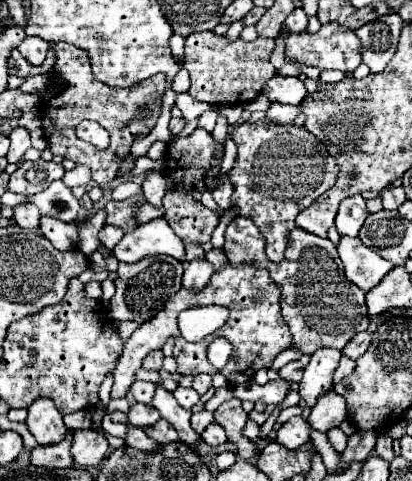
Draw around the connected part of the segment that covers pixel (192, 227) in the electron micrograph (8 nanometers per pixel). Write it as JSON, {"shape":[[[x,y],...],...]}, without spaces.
{"shape":[[[197,127],[191,135],[187,137],[173,137],[171,145],[165,151],[165,167],[163,167],[163,175],[171,181],[171,189],[167,189],[165,197],[163,197],[163,207],[165,207],[165,219],[171,225],[171,229],[175,231],[175,235],[185,243],[185,245],[203,245],[211,239],[213,229],[219,223],[219,215],[215,211],[209,211],[207,207],[203,207],[203,203],[195,201],[193,193],[195,193],[195,183],[205,179],[205,175],[211,171],[215,159],[217,159],[217,151],[221,149],[221,145],[215,141],[215,137]]]}

